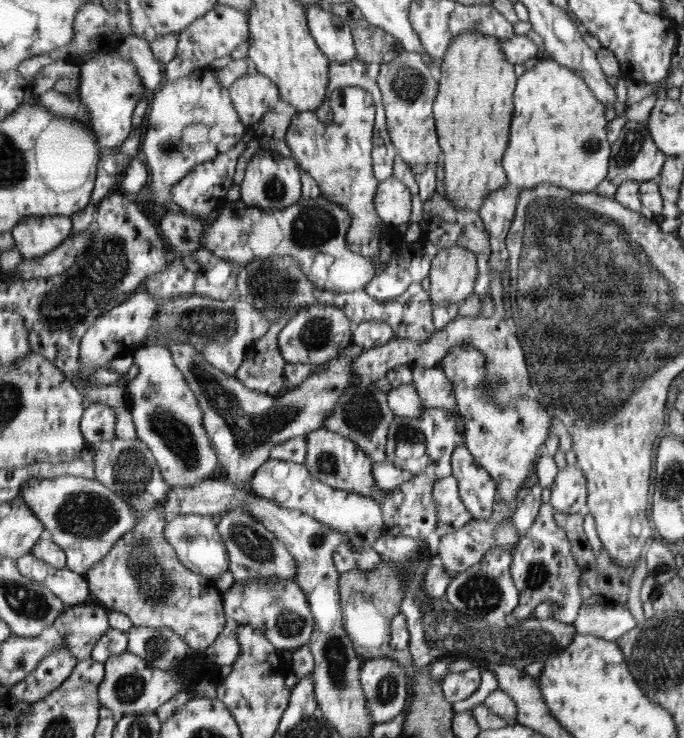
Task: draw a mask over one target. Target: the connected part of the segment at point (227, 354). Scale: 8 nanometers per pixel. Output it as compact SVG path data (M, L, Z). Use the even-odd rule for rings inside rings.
M245 300L242 302L230 302L234 319L236 319L236 333L230 337L226 345L218 345L218 343L211 343L200 353L204 355L207 362L214 365L215 369L222 369L227 375L235 375L239 366L245 358L245 353L250 350L254 342L258 338L262 338L270 328L268 319L261 315L252 304L248 304Z

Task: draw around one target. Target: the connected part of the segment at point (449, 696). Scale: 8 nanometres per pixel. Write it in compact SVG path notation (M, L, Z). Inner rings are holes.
M474 667L462 672L448 673L440 686L444 690L445 699L453 704L470 698L478 690L480 681L480 670Z

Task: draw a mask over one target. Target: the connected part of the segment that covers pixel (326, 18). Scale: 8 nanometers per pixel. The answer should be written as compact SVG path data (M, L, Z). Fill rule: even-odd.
M315 4L309 6L308 25L318 48L332 62L344 64L356 58L352 29L340 15L326 12Z

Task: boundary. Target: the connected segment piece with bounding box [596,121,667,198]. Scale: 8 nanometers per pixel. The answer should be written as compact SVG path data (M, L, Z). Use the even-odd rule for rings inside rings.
M626 122L622 128L619 138L613 144L612 162L609 163L609 174L596 188L596 192L603 196L614 198L620 183L626 180L646 182L657 179L664 166L667 155L665 155L652 140L648 130L648 122Z

